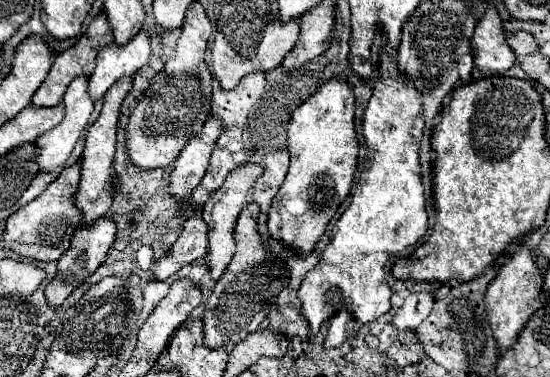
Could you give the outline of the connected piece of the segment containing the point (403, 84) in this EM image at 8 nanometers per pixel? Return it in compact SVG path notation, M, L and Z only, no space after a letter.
M381 48L381 76L373 86L373 96L365 110L363 118L363 134L367 144L365 168L355 184L351 204L341 214L337 224L333 226L333 236L323 250L319 264L307 272L299 288L299 300L303 302L303 316L309 322L311 336L319 332L319 326L335 316L339 310L347 308L353 316L367 324L383 316L391 310L391 288L385 280L385 264L391 256L397 256L403 250L413 250L425 232L429 230L427 212L425 212L425 196L421 182L421 164L419 164L419 142L423 136L423 94L415 88L413 80L409 80L397 66L395 58Z

